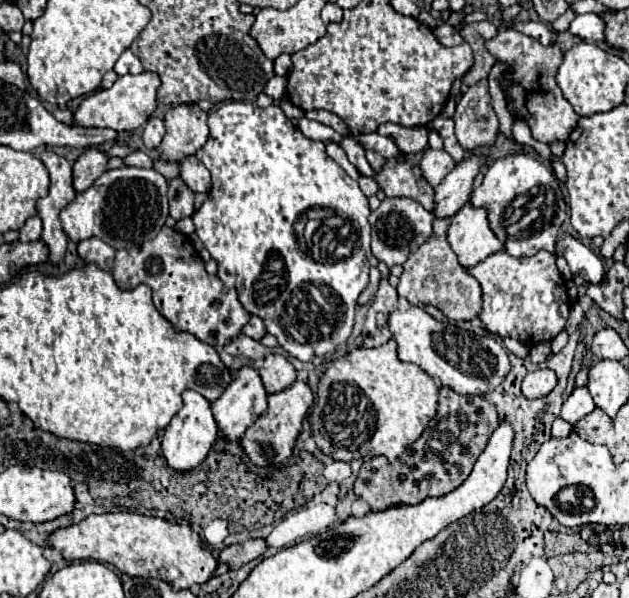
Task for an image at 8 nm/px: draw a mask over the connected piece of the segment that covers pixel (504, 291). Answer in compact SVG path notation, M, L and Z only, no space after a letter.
M499 251L489 255L479 265L469 267L467 271L481 283L483 309L479 313L479 319L493 335L501 339L513 337L531 347L557 337L565 329L571 305L565 281L557 271L555 257L551 253L539 251L533 257L515 259L505 251Z

